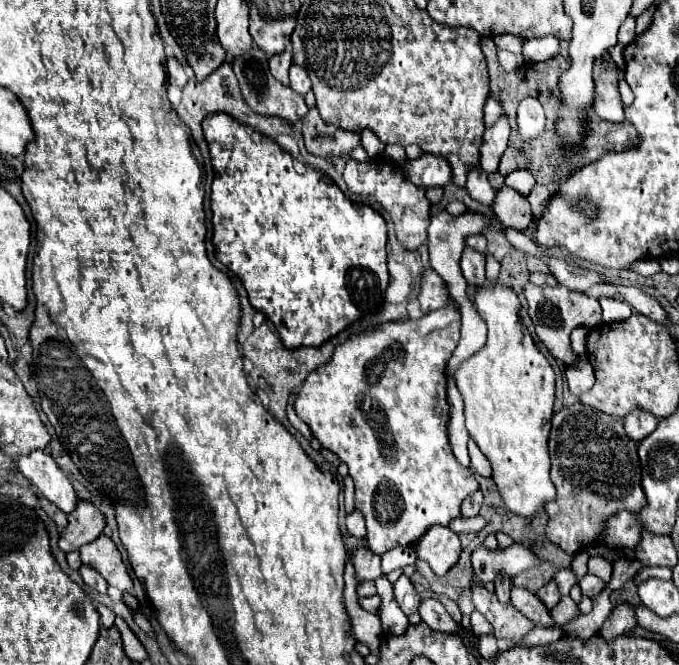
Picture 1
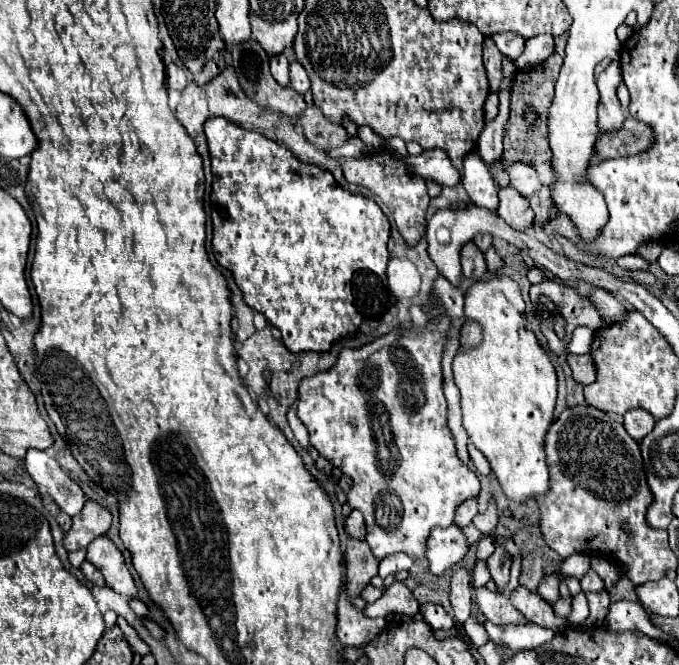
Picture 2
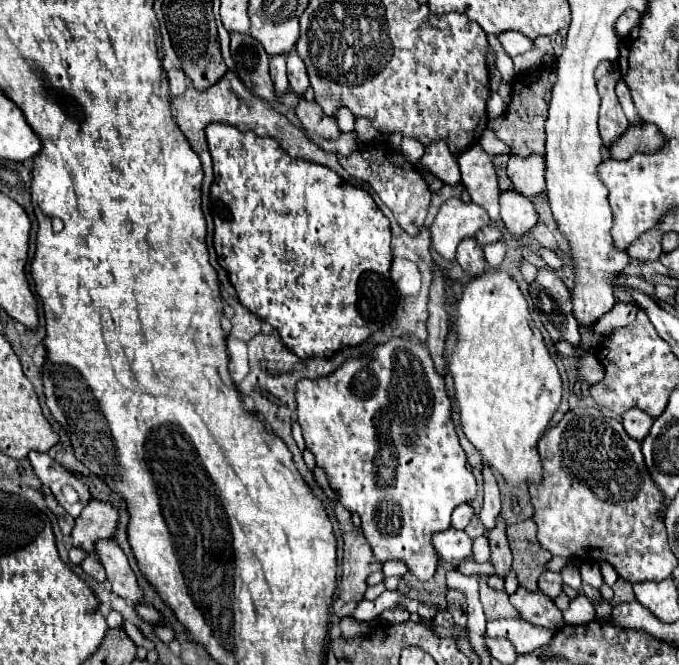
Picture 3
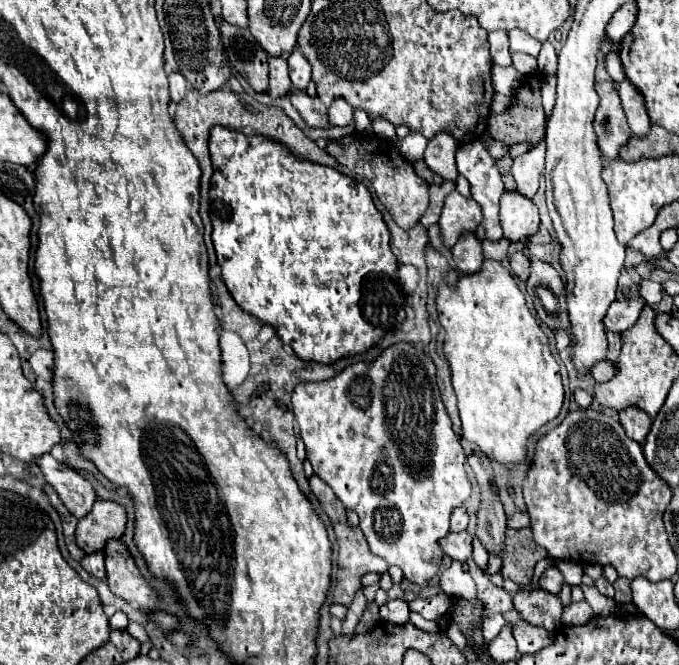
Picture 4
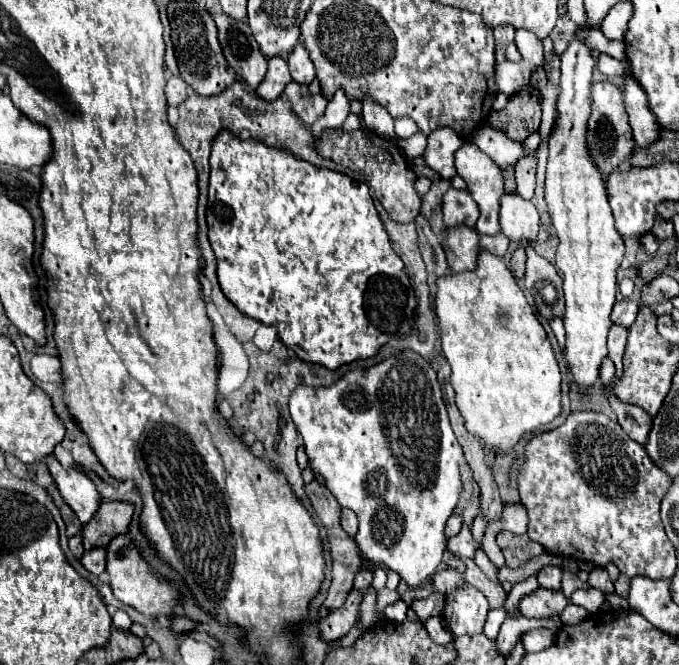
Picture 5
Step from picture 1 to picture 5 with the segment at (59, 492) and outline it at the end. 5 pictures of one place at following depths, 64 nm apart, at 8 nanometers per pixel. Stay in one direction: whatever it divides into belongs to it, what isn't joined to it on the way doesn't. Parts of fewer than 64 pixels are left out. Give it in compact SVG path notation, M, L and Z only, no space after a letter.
M54 456L44 458L44 462L64 502L76 512L82 524L88 522L100 504L100 494L92 480L76 468L64 468Z

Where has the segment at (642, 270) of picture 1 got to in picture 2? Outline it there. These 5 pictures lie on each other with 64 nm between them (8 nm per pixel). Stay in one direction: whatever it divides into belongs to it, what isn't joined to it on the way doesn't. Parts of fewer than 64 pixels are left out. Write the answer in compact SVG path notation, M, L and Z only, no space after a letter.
M630 256L630 258L620 258L618 260L618 266L620 268L624 268L624 270L648 270L650 268L650 264L644 260L644 258L634 258L634 256Z

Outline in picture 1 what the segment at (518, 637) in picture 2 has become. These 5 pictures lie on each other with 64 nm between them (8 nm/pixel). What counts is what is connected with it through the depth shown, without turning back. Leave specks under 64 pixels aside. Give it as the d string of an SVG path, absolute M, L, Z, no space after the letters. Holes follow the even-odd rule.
M472 612L472 616L470 616L470 624L472 624L472 632L476 634L476 636L480 636L482 632L492 632L492 626L488 624L488 620L480 614L480 612ZM536 626L530 634L528 634L528 638L524 640L524 644L526 646L540 646L540 644L552 644L552 642L556 642L560 636L564 636L564 630L562 628L540 628L540 626Z

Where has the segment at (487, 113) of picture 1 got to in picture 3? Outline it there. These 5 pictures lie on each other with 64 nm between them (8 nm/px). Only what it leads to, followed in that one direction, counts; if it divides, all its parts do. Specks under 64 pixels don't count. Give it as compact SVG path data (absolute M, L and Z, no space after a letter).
M492 92L492 94L490 94L486 112L488 112L488 120L494 120L494 118L498 118L498 116L502 116L502 114L504 114L504 104L502 104L502 100L500 100L500 96L498 96L496 92Z

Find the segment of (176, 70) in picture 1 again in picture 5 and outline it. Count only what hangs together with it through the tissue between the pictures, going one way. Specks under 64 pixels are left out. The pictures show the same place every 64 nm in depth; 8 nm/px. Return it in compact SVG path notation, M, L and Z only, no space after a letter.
M170 76L168 78L168 84L166 84L168 104L178 106L186 96L188 96L188 84L180 76Z

